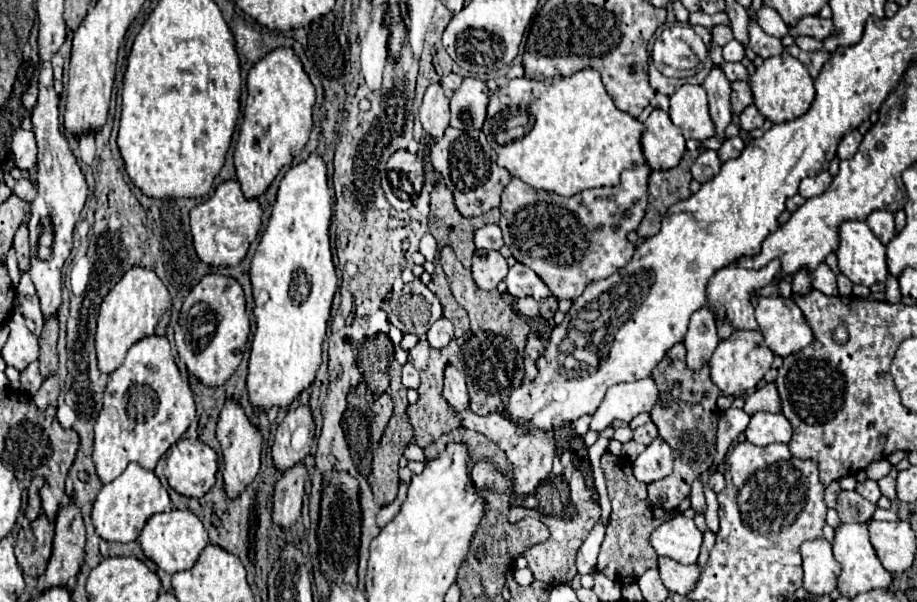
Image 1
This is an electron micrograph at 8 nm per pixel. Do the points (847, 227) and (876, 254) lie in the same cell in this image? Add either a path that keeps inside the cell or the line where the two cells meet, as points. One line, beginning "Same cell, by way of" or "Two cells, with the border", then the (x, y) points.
Same cell, by way of (862, 249)

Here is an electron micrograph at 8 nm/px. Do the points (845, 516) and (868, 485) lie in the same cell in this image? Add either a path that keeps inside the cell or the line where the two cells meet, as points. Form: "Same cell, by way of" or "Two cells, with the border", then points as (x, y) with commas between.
Two cells, with the border (855, 491), (858, 492), (860, 496), (863, 496), (866, 500), (869, 500), (870, 502), (872, 502), (872, 504), (876, 505)

